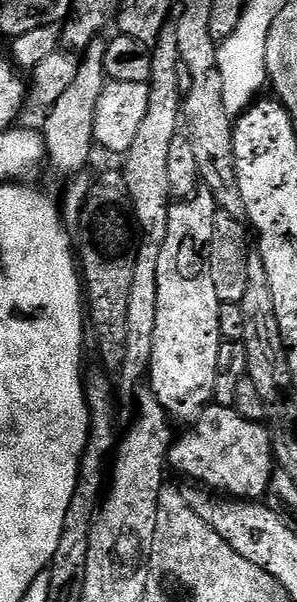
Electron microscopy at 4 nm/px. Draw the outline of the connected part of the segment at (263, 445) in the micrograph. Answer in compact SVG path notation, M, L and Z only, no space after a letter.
M214 402L201 411L201 417L191 430L182 432L185 433L174 439L167 457L172 471L174 468L187 479L206 484L206 489L229 498L257 502L268 493L275 457L271 433L264 423L249 421L240 416L236 407L228 408Z

